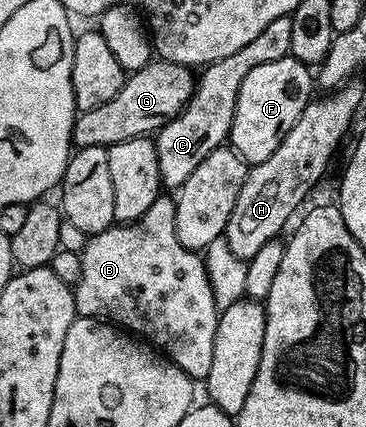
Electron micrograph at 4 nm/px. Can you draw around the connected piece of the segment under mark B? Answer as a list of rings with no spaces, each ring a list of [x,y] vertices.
[[[166,194],[159,195],[148,214],[136,222],[118,222],[108,230],[89,237],[80,253],[82,269],[78,272],[78,285],[73,285],[74,310],[78,316],[109,322],[161,352],[195,382],[205,381],[212,370],[212,346],[216,346],[216,326],[220,310],[214,301],[206,273],[205,259],[195,249],[186,248],[176,238],[174,202]]]

